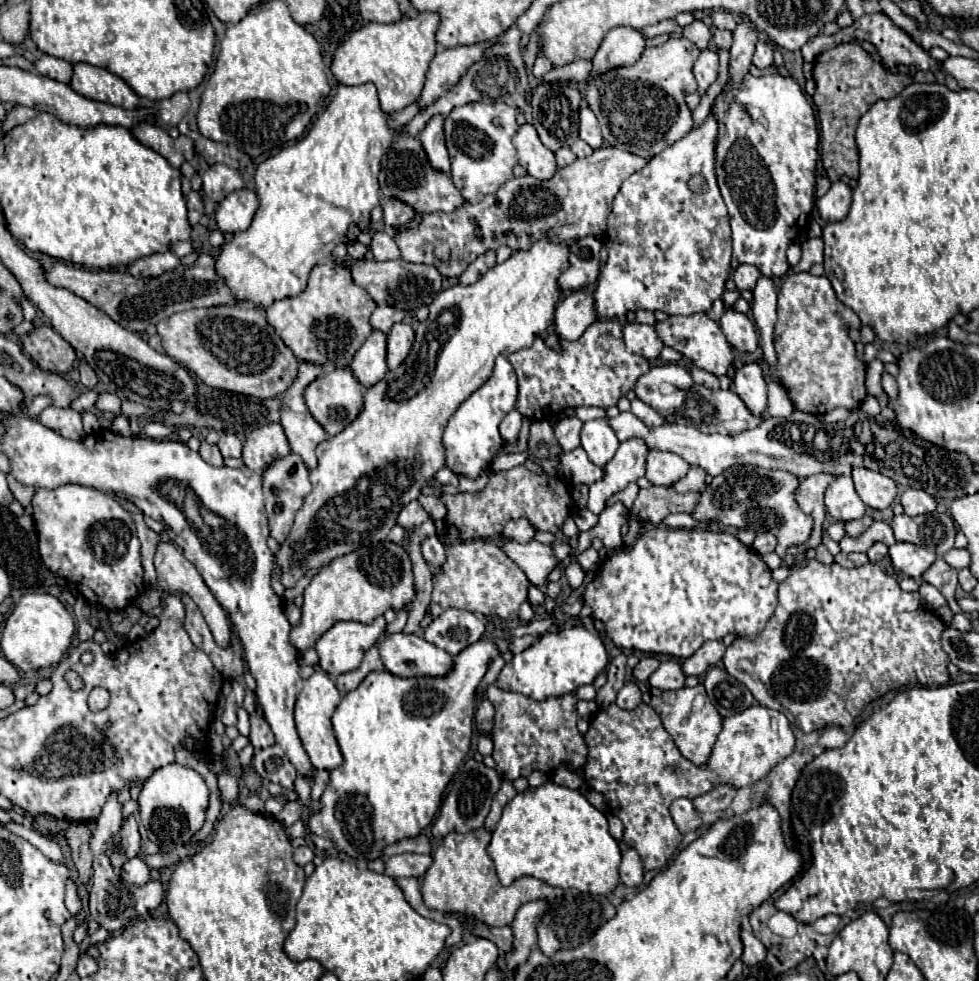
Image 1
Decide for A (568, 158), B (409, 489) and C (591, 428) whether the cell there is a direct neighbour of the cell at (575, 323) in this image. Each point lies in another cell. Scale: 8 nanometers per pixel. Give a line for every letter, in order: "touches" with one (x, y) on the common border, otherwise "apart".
A: apart
B: touches (555, 309)
C: apart

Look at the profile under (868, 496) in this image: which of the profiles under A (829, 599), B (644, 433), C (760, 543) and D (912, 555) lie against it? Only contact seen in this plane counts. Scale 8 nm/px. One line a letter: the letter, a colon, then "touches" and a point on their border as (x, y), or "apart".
A: apart
B: touches (864, 467)
C: apart
D: apart

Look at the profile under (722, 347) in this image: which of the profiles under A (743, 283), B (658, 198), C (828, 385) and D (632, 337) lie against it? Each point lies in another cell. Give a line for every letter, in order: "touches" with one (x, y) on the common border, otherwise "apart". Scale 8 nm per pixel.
A: apart
B: touches (687, 315)
C: apart
D: touches (658, 335)

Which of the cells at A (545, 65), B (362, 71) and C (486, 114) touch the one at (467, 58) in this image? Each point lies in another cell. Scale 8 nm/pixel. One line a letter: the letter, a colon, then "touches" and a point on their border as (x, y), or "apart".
A: apart
B: touches (426, 73)
C: apart

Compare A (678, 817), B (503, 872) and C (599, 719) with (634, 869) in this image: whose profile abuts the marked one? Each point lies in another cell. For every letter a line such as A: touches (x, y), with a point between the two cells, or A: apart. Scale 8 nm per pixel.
A: apart
B: touches (618, 867)
C: touches (638, 855)

